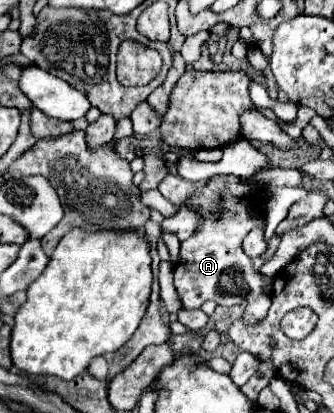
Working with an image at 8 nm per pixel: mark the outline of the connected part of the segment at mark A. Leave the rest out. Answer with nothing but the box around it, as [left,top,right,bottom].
[174,178,262,310]

